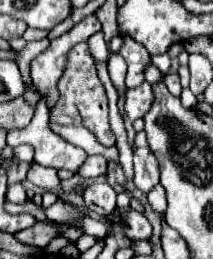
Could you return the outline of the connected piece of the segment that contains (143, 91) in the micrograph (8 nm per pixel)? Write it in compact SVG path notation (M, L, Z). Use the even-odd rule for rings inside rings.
M143 81L139 87L127 89L127 119L125 119L125 129L127 131L128 143L133 147L136 131L133 128L133 121L143 117L153 101L153 91L147 81Z

